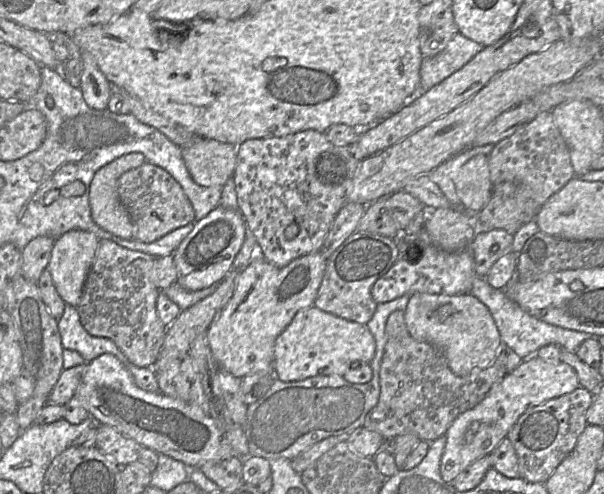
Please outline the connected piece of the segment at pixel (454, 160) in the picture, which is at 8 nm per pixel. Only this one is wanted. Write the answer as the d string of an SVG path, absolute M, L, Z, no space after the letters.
M492 144L471 146L440 164L428 174L429 178L439 186L447 199L456 208L464 209L455 188L456 177L460 168L476 155L485 154L488 156L493 147Z

